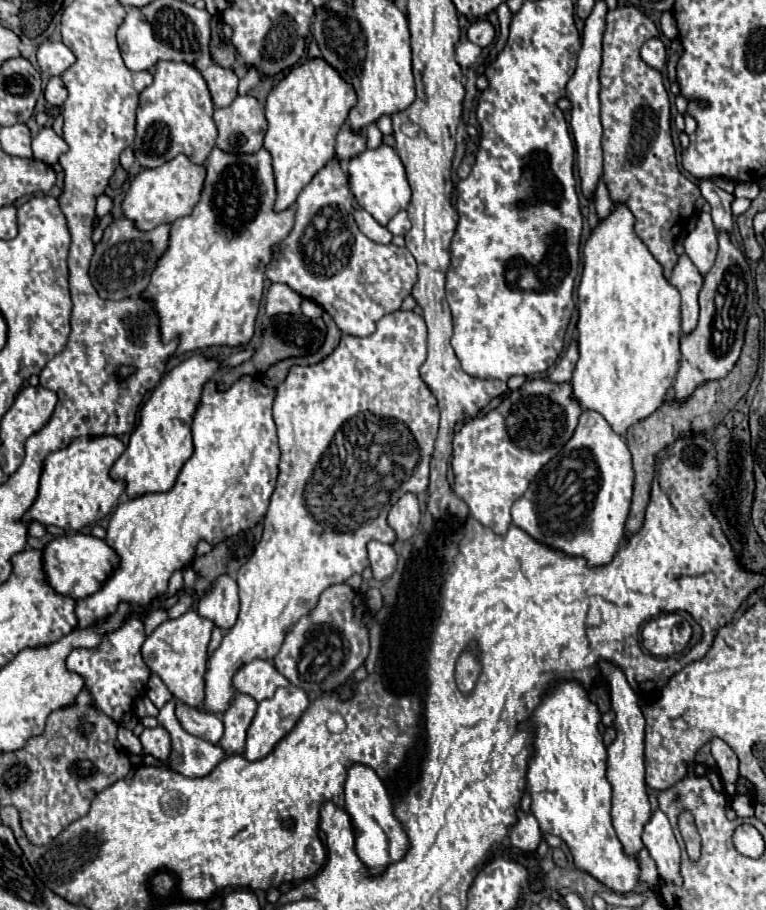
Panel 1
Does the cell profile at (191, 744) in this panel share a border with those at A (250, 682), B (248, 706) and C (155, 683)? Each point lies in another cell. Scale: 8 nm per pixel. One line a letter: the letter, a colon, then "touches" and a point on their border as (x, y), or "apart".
A: apart
B: touches (222, 749)
C: touches (166, 703)

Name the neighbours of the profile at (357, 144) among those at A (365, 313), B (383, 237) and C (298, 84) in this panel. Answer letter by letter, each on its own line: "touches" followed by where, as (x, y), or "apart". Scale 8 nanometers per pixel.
A: touches (338, 161)
B: apart
C: touches (336, 138)

